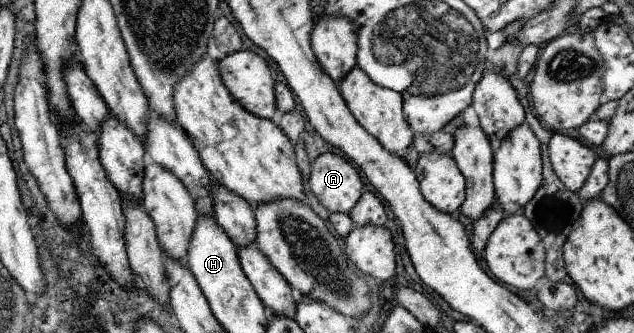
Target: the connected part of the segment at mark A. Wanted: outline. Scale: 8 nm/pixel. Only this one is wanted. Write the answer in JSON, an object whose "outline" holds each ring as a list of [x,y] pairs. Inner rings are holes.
{"outline":[[[329,151],[318,156],[312,166],[309,185],[311,185],[313,195],[330,212],[349,214],[363,193],[363,183],[355,167],[341,155]]]}

